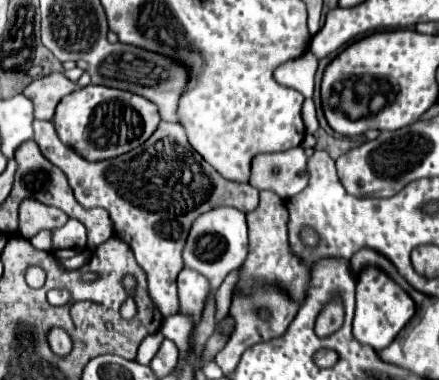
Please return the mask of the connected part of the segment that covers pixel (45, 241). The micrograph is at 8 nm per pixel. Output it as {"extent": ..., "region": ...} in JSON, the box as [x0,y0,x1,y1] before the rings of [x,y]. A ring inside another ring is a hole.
{"extent":[31,231,51,251],"region":[[[49,231],[37,233],[37,235],[31,239],[31,243],[33,243],[33,247],[37,247],[37,249],[51,251],[51,233],[49,233]]]}

